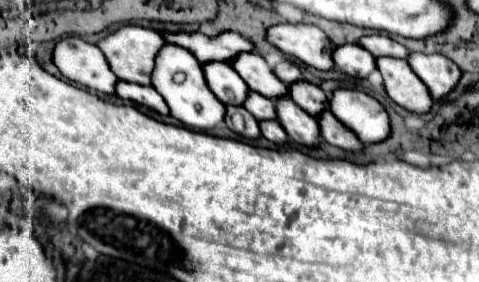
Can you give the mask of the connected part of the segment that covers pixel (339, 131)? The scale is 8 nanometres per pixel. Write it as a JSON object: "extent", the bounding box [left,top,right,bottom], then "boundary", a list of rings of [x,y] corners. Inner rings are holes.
{"extent":[318,110,364,152],"boundary":[[[330,110],[322,112],[322,116],[318,118],[318,124],[320,124],[324,142],[328,142],[336,148],[342,148],[346,152],[358,152],[364,148],[364,144],[358,140],[358,136],[350,128],[346,128],[340,120],[336,120],[336,116]]]}

